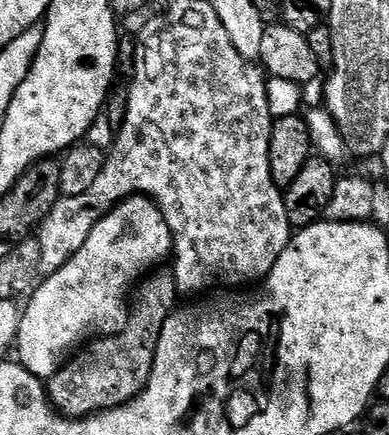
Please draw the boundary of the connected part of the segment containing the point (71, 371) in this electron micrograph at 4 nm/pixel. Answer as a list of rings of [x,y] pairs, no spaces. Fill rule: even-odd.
[[[162,271],[149,273],[137,285],[124,330],[114,336],[91,339],[81,351],[71,355],[48,381],[50,402],[63,416],[93,416],[96,412],[105,412],[108,408],[127,404],[144,391],[152,374],[160,330],[164,330],[164,322],[168,322],[180,300],[178,280],[173,271]]]

